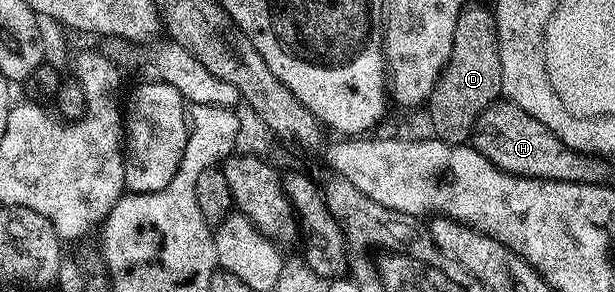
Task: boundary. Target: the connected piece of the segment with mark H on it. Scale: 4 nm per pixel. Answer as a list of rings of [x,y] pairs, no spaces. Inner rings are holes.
[[[500,100],[485,111],[479,119],[488,130],[475,127],[472,136],[474,149],[480,151],[484,157],[492,156],[492,163],[501,170],[507,170],[510,174],[522,174],[525,178],[545,178],[553,182],[598,182],[598,166],[593,157],[573,150],[566,154],[556,140],[552,140],[554,133],[540,124],[524,108],[514,105],[509,100]],[[492,134],[500,134],[492,140]]]

